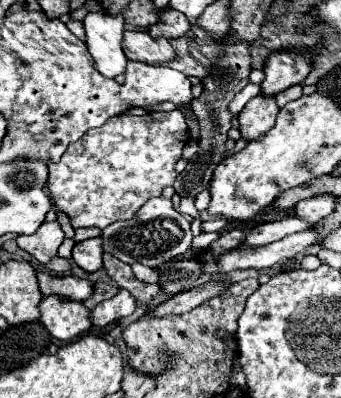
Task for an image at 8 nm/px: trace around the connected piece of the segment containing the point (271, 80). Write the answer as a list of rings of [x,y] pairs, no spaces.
[[[272,53],[264,65],[262,95],[276,97],[278,93],[302,83],[310,73],[310,55],[308,53]]]

